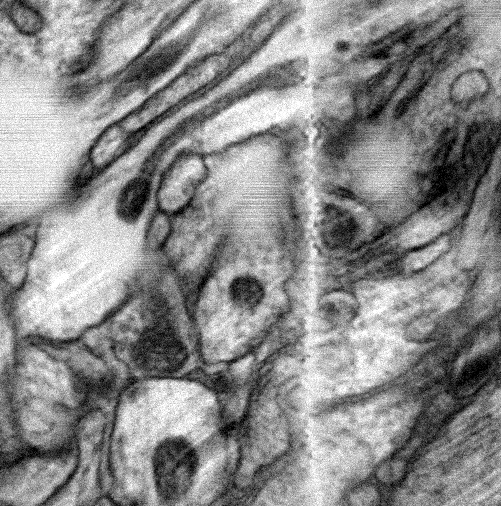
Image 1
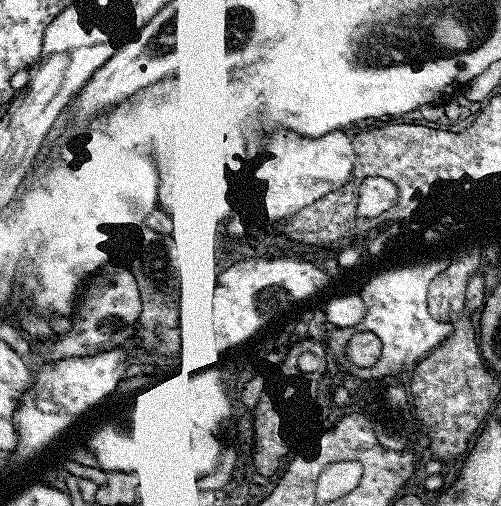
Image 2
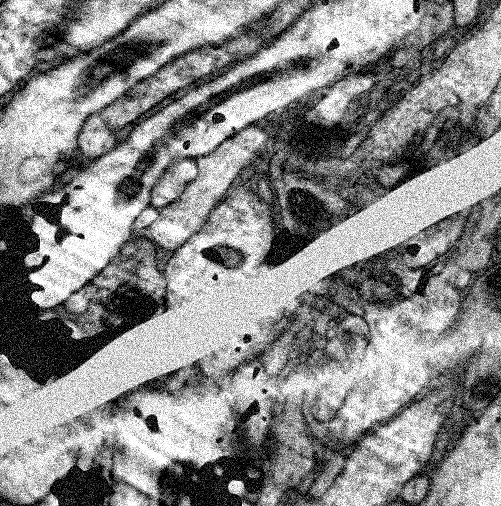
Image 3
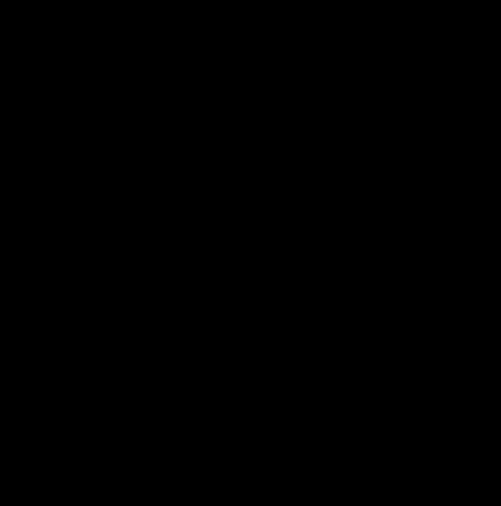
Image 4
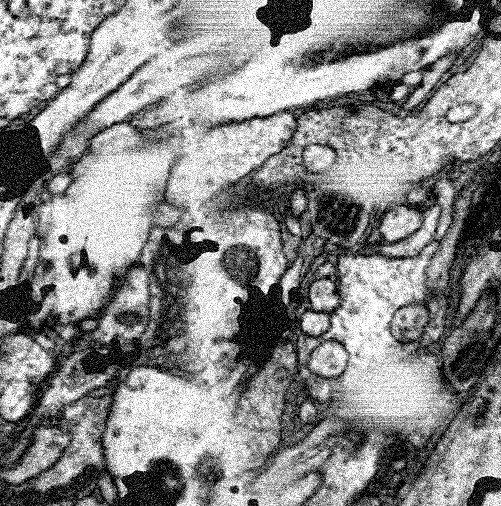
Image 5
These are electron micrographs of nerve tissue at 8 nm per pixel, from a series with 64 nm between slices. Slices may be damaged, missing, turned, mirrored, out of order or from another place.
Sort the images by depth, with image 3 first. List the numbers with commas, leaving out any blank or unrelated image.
3, 1, 5, 2

